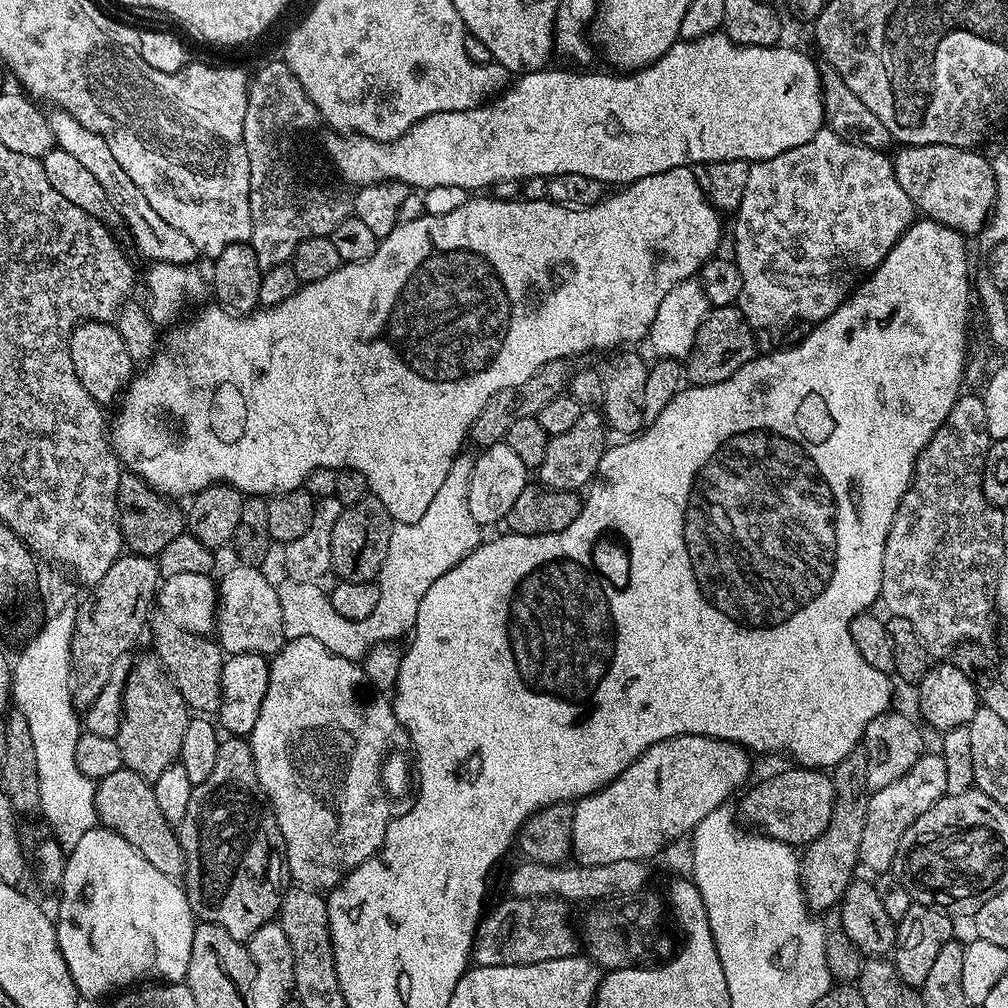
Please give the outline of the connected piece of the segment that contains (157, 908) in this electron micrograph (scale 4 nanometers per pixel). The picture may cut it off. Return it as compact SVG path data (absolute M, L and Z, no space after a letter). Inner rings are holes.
M95 826L84 834L78 841L78 846L69 851L66 856L64 878L58 887L60 894L60 909L54 912L54 923L56 925L56 937L58 946L62 950L62 958L66 958L66 966L70 970L70 978L74 978L74 986L80 991L81 997L104 996L107 992L115 993L117 990L127 989L135 980L140 982L180 982L187 977L188 963L190 962L190 946L194 946L194 930L198 923L192 914L192 907L186 898L183 887L173 877L162 874L162 870L154 870L126 838L122 838L117 832L111 832L109 828Z

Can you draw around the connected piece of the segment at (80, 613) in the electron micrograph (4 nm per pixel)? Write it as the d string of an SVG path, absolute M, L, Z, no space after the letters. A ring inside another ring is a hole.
M122 554L114 566L106 570L106 578L91 585L89 592L92 593L79 601L72 640L72 696L77 710L87 710L94 698L102 694L102 686L110 682L114 662L127 657L136 639L143 632L145 635L161 580L153 557Z

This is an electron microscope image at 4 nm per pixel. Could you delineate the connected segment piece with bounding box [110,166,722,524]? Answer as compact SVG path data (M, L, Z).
M691 167L650 174L650 178L642 178L617 192L620 192L617 196L609 195L588 208L577 209L553 204L547 198L497 200L488 194L476 194L450 214L426 214L414 222L397 224L389 236L377 243L370 258L361 264L341 263L334 274L301 283L297 291L281 304L257 307L247 316L237 316L219 306L201 307L201 312L193 320L185 319L169 327L165 336L163 333L158 351L123 389L124 401L120 404L120 413L110 424L110 439L116 456L127 471L143 478L165 498L191 498L203 488L218 483L230 484L249 496L268 498L281 491L280 468L294 467L296 452L317 452L320 456L332 456L331 467L337 470L358 470L358 474L366 478L369 493L380 500L382 506L386 506L393 521L401 524L418 522L418 518L426 514L434 494L438 494L446 474L450 474L450 466L461 455L463 448L460 447L464 440L466 444L469 439L472 424L478 414L482 414L482 406L486 406L498 390L522 386L522 382L526 382L538 366L546 366L546 362L551 360L576 358L579 352L588 352L591 348L620 350L635 345L632 344L635 340L643 341L652 329L654 314L658 314L662 298L666 298L678 282L693 279L703 265L721 251L721 213L702 194Z

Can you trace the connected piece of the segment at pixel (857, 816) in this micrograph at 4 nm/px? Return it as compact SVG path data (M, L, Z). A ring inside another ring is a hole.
M862 746L850 750L850 754L846 754L846 758L842 758L842 762L838 762L835 768L831 769L830 775L834 786L834 814L830 816L826 830L818 838L814 838L812 844L803 849L800 860L800 882L804 886L804 901L807 902L809 909L816 914L824 914L829 908L837 907L844 899L844 891L848 889L849 884L857 875L862 826L866 826L866 810L870 795L866 778L866 750Z

